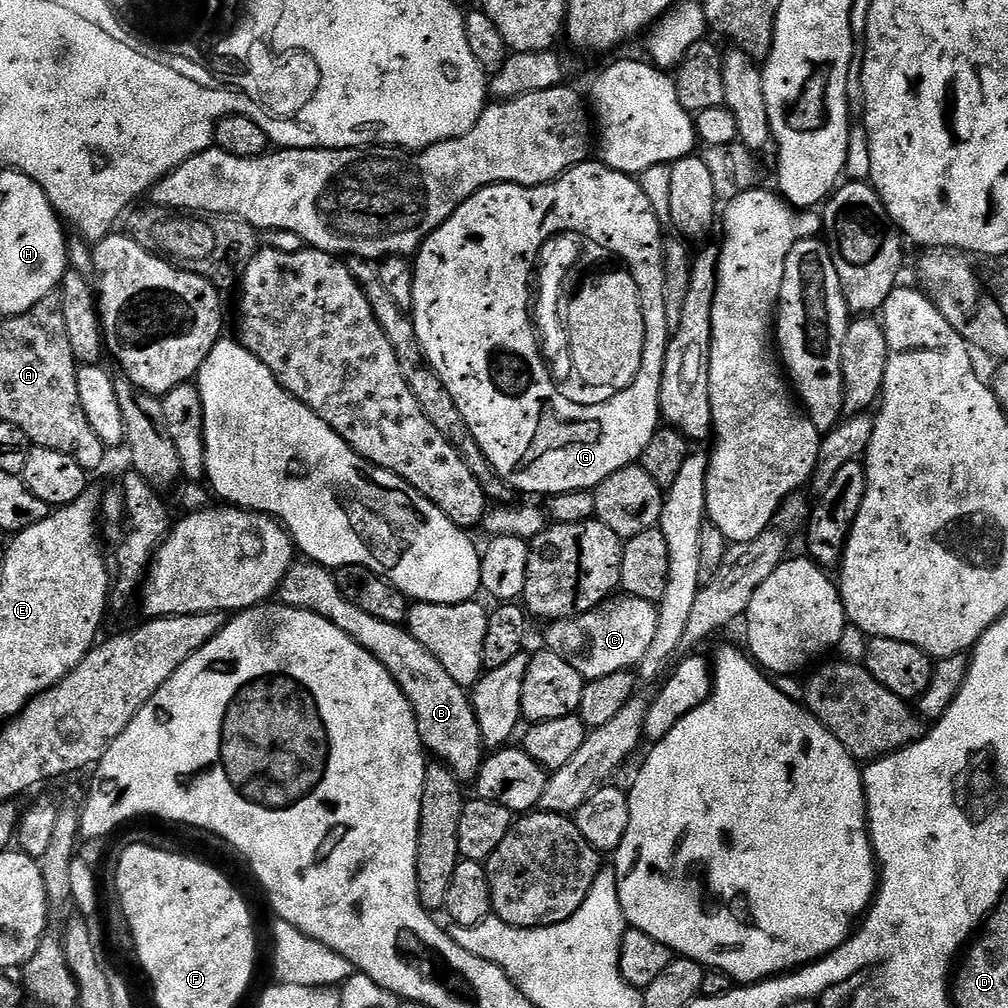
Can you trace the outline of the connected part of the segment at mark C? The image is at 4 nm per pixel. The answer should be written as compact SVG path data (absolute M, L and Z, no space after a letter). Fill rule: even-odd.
M627 594L613 595L586 614L569 620L551 621L544 632L547 651L558 654L558 658L566 658L566 662L585 681L635 669L658 631L656 610L657 605L653 601Z

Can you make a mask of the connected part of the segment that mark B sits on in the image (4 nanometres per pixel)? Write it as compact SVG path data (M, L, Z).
M311 562L293 563L280 584L279 603L291 608L305 608L326 622L334 622L342 634L354 638L358 646L365 648L398 682L402 694L410 702L414 710L414 718L418 722L418 734L424 743L425 753L432 752L439 763L445 764L462 782L475 781L478 770L484 764L486 749L482 742L482 732L478 730L478 720L472 709L469 693L442 667L442 662L414 638L404 624L382 622L382 618L374 618L374 614L366 614L362 606L354 606L345 598L344 591L338 586L335 575L321 564Z

